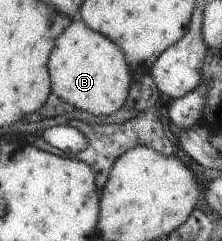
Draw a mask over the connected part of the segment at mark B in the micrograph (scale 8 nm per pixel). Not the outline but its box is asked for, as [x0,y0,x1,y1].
[46,19,131,116]

